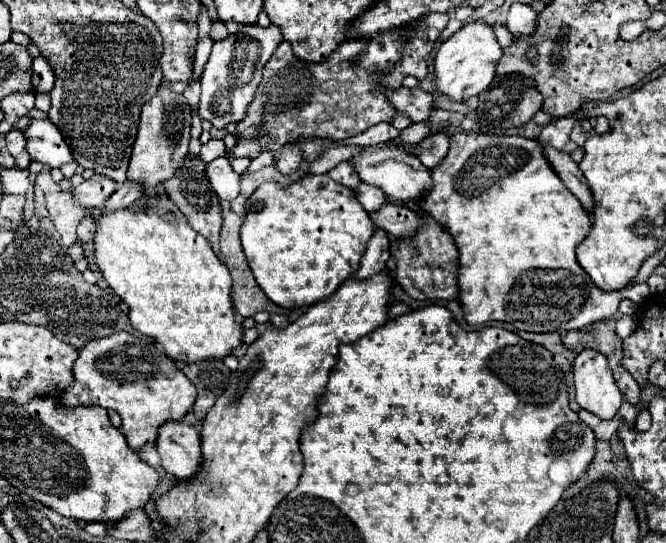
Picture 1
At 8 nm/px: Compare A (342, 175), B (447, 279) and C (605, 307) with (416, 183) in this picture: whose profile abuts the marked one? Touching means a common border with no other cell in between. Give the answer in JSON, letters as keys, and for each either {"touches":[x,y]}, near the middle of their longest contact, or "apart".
{"A":{"touches":[356,171]},"B":"apart","C":{"touches":[431,189]}}

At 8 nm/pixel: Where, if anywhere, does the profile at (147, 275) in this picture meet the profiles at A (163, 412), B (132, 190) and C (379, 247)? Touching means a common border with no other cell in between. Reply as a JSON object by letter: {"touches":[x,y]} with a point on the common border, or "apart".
{"A":{"touches":[157,344]},"B":{"touches":[116,210]},"C":"apart"}

